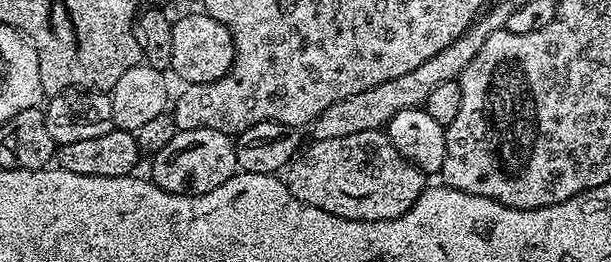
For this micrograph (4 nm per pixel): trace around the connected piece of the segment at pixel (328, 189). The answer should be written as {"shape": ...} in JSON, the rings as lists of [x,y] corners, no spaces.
{"shape":[[[385,130],[313,140],[310,145],[291,159],[284,182],[292,197],[304,205],[324,209],[324,213],[364,221],[395,219],[410,209],[428,186],[427,176],[396,153]]]}

